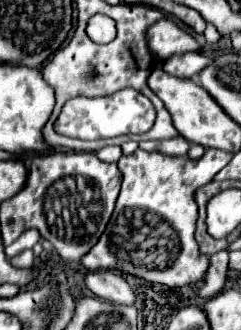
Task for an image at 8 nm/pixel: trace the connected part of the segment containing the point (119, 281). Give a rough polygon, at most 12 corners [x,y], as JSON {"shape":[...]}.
{"shape":[[116,270],[90,272],[88,290],[114,304],[134,304],[136,292]]}

